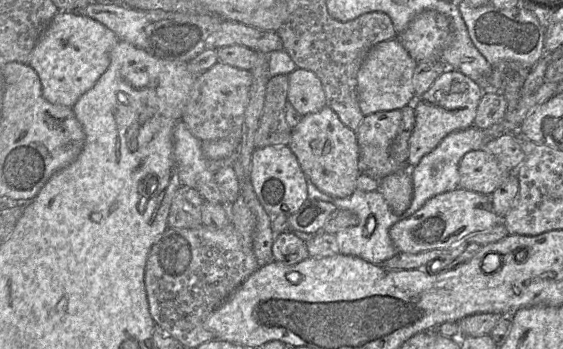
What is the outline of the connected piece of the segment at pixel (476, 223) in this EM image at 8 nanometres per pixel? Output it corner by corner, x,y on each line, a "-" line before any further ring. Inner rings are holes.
458,187
430,198
414,214
396,222
390,228
390,237
398,252
416,254
445,249
466,236
492,228
502,220
493,210
491,195

